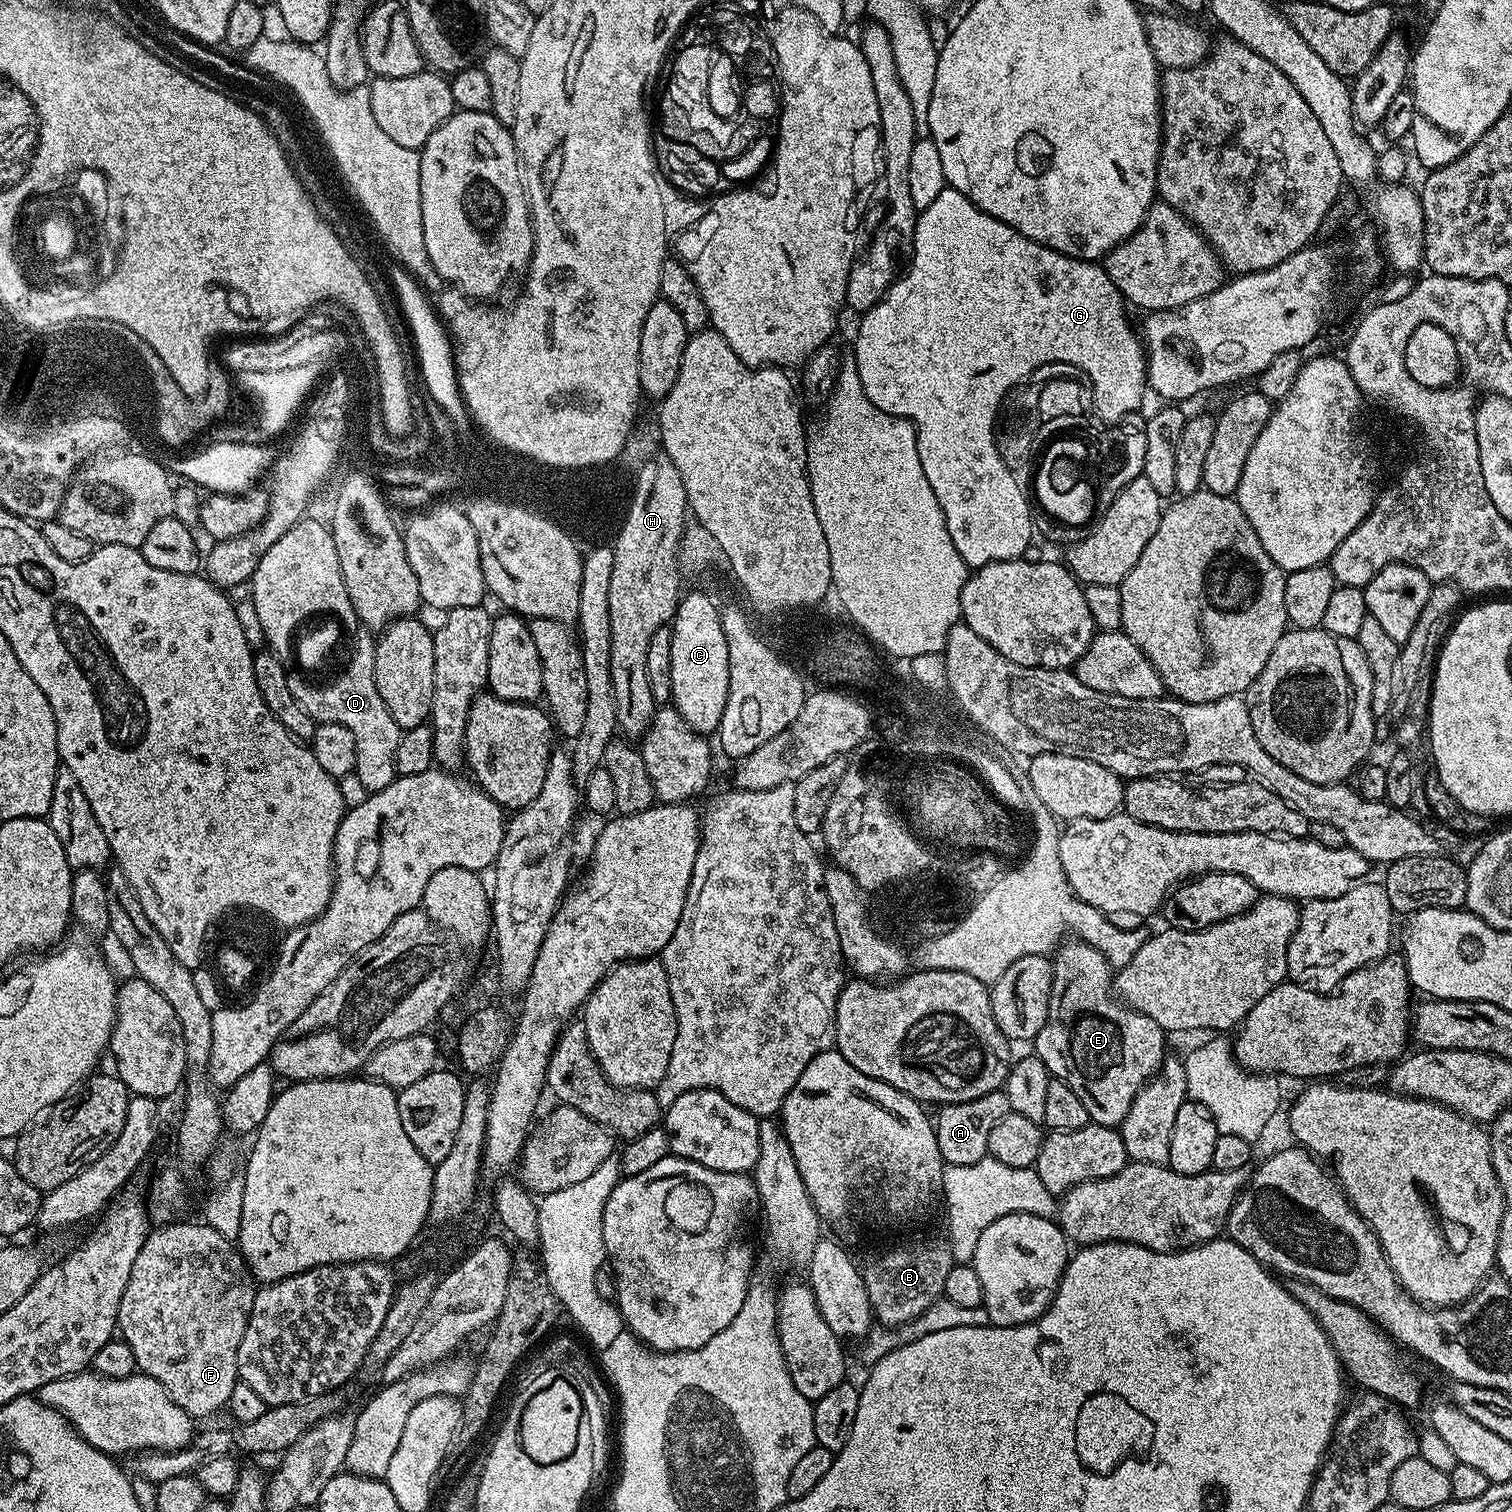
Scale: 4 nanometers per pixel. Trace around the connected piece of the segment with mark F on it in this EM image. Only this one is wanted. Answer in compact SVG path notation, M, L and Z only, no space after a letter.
M168 1222L157 1230L149 1231L142 1250L138 1250L138 1258L134 1258L134 1266L130 1270L130 1282L126 1282L126 1294L122 1294L122 1302L118 1306L118 1318L116 1326L119 1335L124 1339L136 1358L136 1367L141 1373L158 1382L169 1392L169 1397L186 1410L186 1414L193 1418L200 1416L212 1416L216 1411L223 1409L230 1398L230 1390L238 1382L238 1346L242 1346L242 1334L246 1334L248 1319L254 1306L254 1298L258 1291L257 1281L248 1271L248 1263L240 1254L240 1249L231 1240L227 1240L218 1230L214 1230L209 1224L197 1222L197 1224L180 1224L184 1222Z

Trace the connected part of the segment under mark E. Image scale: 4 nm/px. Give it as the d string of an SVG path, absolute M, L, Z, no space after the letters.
M1079 938L1065 939L1063 943L1055 949L1054 959L1052 960L1050 1006L1046 1014L1046 1022L1034 1041L1034 1047L1036 1047L1034 1048L1034 1052L1035 1055L1040 1057L1040 1061L1046 1065L1048 1071L1052 1073L1055 1079L1062 1081L1063 1084L1068 1084L1070 1090L1074 1090L1074 1094L1078 1094L1078 1098L1082 1098L1082 1106L1086 1106L1088 1119L1091 1123L1101 1124L1107 1128L1116 1128L1123 1122L1126 1118L1126 1114L1130 1110L1130 1106L1134 1102L1134 1098L1138 1092L1142 1090L1144 1083L1160 1069L1160 1065L1163 1064L1166 1059L1166 1053L1164 1053L1164 1039L1166 1039L1165 1030L1162 1026L1158 1026L1158 1022L1154 1022L1154 1018L1146 1018L1146 1014L1134 1011L1133 1008L1129 1008L1127 1004L1118 999L1114 991L1114 969L1108 964L1107 958L1105 958L1099 950L1095 949L1092 945L1088 945L1087 942Z

